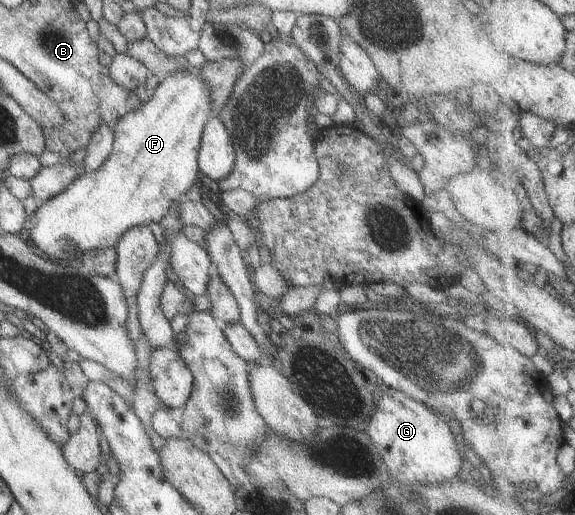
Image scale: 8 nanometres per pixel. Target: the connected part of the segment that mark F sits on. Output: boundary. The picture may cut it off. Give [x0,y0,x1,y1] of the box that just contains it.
[28,67,213,259]

